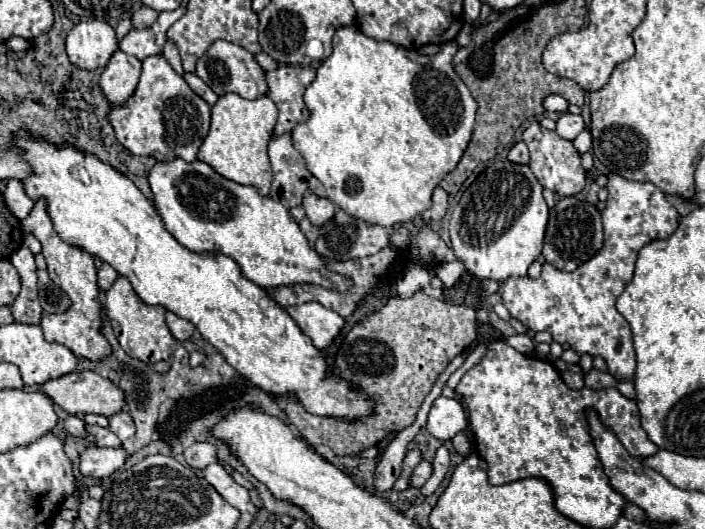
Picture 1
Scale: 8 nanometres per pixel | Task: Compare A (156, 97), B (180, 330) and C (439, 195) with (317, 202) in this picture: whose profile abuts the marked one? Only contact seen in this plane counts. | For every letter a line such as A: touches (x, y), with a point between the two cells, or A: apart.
A: apart
B: apart
C: apart

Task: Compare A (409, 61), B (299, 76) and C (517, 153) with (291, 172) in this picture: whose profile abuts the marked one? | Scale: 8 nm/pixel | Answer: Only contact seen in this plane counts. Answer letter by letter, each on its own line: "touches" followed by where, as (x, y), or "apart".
A: touches (301, 155)
B: touches (281, 132)
C: apart

